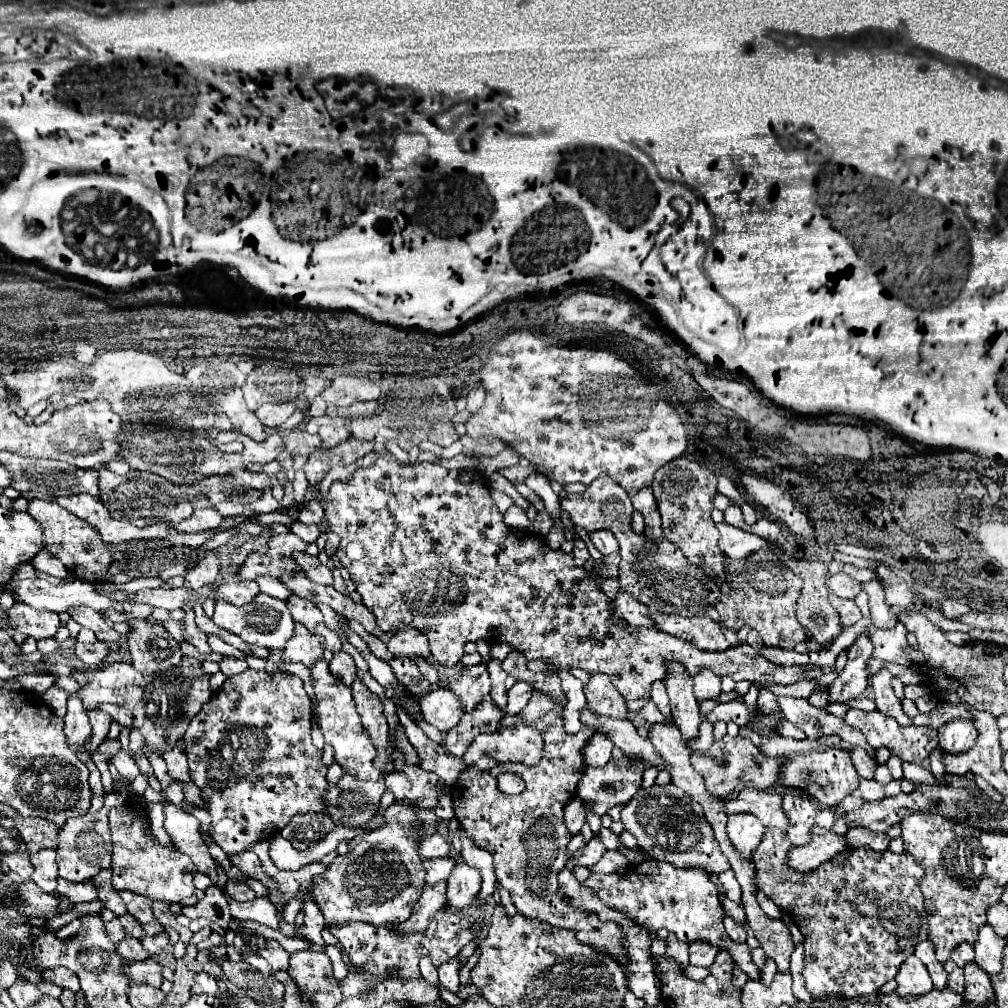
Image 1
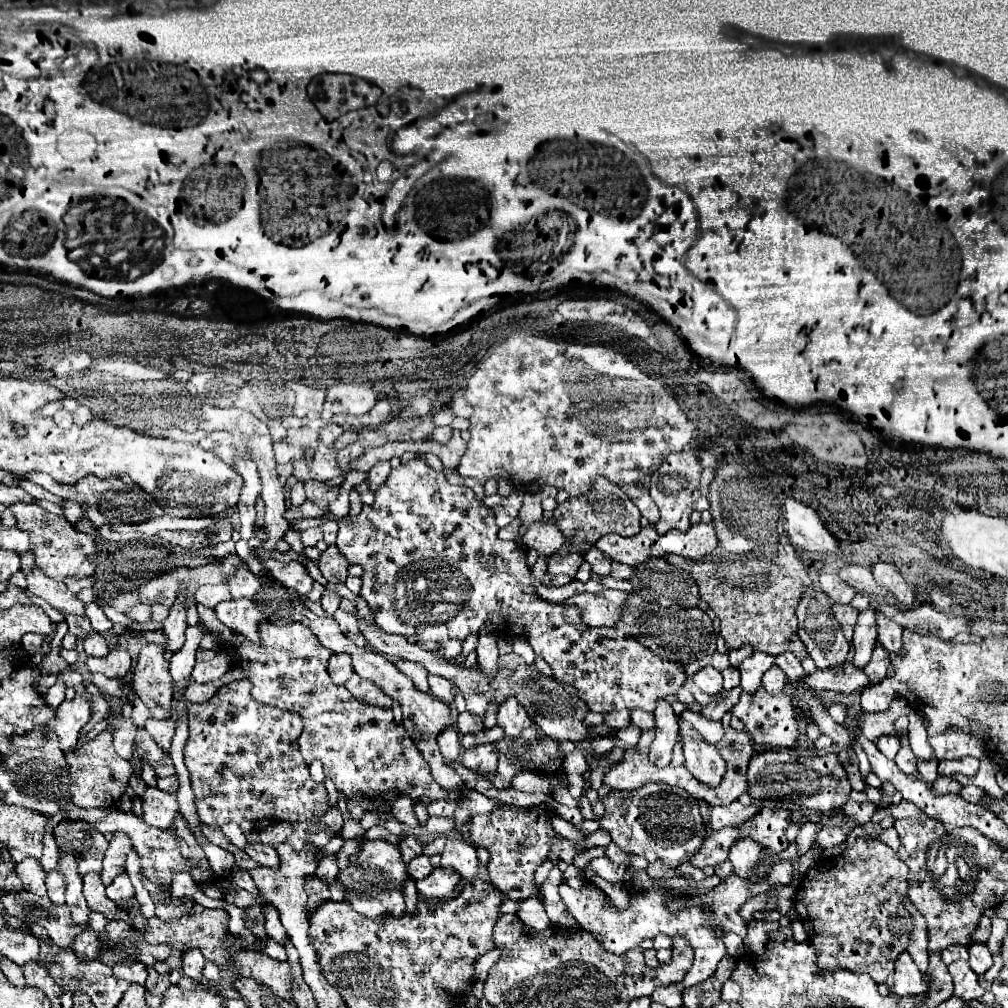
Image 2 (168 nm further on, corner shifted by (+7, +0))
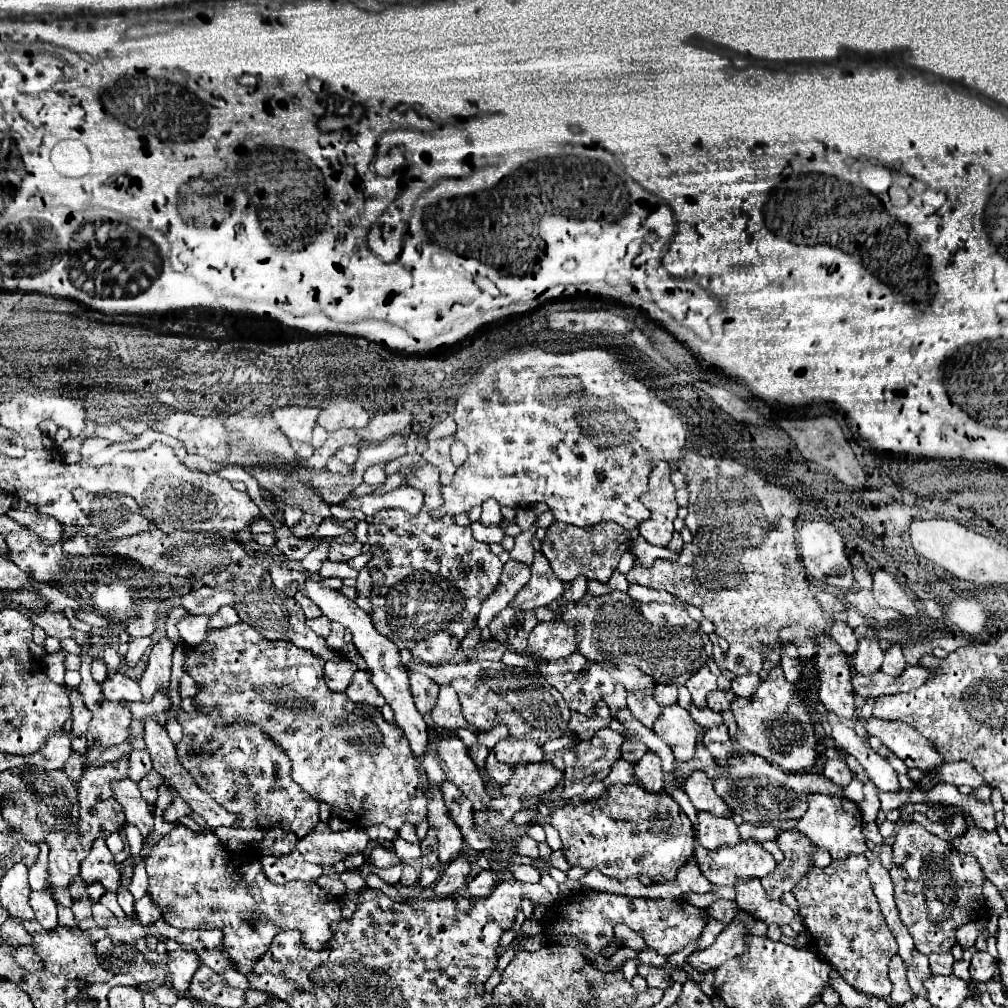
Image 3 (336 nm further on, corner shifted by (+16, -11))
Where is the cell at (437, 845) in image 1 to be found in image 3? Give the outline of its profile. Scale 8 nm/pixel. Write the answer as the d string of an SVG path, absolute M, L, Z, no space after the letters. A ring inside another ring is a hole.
M376 845L370 853L370 861L376 865L376 867L394 867L400 863L398 855L394 853L394 849L388 849L388 847L382 847L382 845Z

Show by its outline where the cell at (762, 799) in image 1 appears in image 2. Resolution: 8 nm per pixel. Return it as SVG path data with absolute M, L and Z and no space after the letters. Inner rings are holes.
M735 800L727 806L713 806L711 808L711 828L721 830L725 826L741 826L758 813L758 806L755 806L754 803L743 806L739 800Z

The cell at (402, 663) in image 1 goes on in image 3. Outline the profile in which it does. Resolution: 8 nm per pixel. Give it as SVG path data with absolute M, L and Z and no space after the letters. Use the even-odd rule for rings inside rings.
M410 673L410 691L412 691L416 709L422 715L428 715L430 709L434 707L434 701L438 695L438 685L428 677L418 677L416 673Z

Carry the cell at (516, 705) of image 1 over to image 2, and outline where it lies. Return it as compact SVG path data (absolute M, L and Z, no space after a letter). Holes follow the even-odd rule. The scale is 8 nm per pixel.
M509 698L509 702L505 702L505 706L499 708L499 714L497 714L497 724L503 728L505 736L509 740L517 740L521 736L521 730L527 728L527 726L535 726L523 706L519 706L519 702L515 698Z

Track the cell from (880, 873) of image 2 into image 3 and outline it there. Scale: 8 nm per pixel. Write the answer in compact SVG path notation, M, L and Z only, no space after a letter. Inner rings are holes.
M850 855L842 861L832 861L826 869L812 867L806 877L792 889L792 893L800 905L798 913L802 915L804 927L812 937L812 949L816 951L816 955L822 955L822 961L830 963L856 991L890 1001L892 985L888 979L888 963L898 953L898 945L884 921L884 915L880 913L876 895L872 893L872 883L868 881L866 873L868 865L870 861L864 855Z

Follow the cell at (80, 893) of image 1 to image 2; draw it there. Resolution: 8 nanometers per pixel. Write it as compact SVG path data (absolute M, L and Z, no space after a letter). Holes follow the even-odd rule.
M55 870L47 874L47 896L53 904L61 906L65 904L65 880L61 878L61 874L57 874Z

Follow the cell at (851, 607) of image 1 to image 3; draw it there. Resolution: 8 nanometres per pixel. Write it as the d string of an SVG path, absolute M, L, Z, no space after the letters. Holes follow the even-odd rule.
M834 621L832 629L830 629L830 635L832 635L832 639L842 647L842 651L844 651L846 655L850 655L850 653L856 651L856 637L854 637L852 627L850 627L848 623L844 623L844 621Z

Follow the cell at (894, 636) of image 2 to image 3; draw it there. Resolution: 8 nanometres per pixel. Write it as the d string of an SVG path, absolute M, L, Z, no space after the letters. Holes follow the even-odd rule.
M898 643L890 645L884 653L884 663L882 663L882 671L888 673L888 675L900 675L906 667L906 661L902 657L902 647Z

